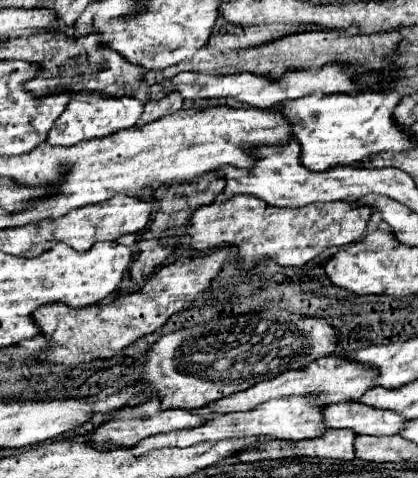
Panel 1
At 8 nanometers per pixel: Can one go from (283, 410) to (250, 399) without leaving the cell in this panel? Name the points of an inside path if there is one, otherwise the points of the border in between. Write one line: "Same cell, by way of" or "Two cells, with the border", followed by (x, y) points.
Two cells, with the border (215, 416), (227, 416), (228, 413), (252, 412), (268, 401), (281, 400), (286, 397), (306, 399), (307, 396), (313, 396), (314, 403), (323, 407)

